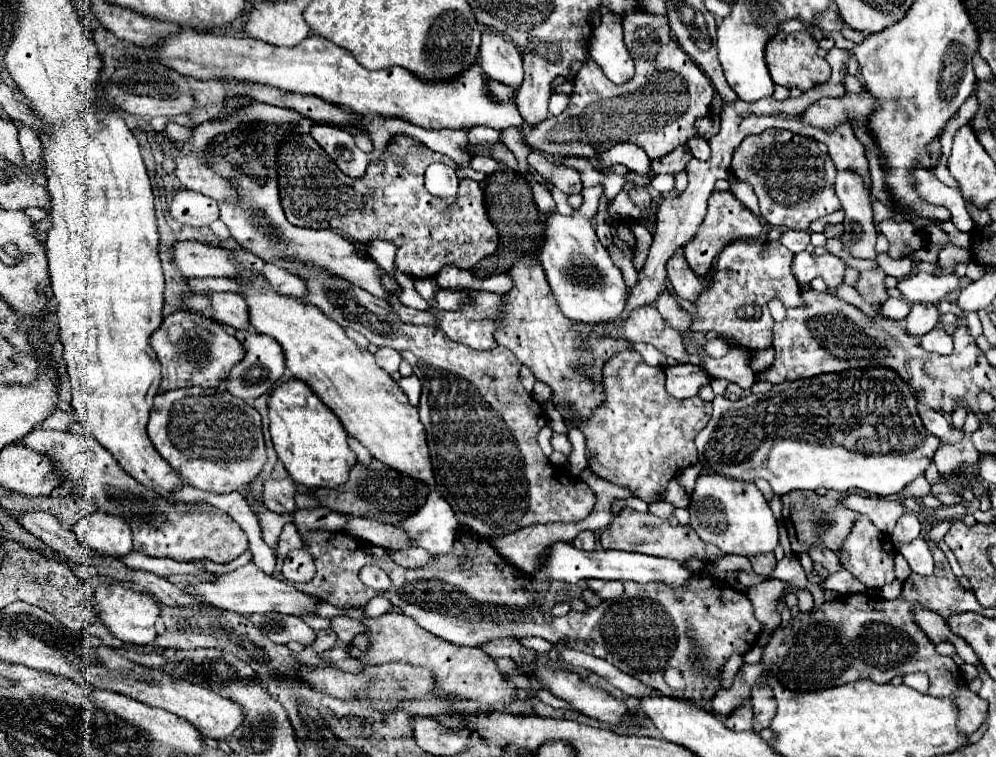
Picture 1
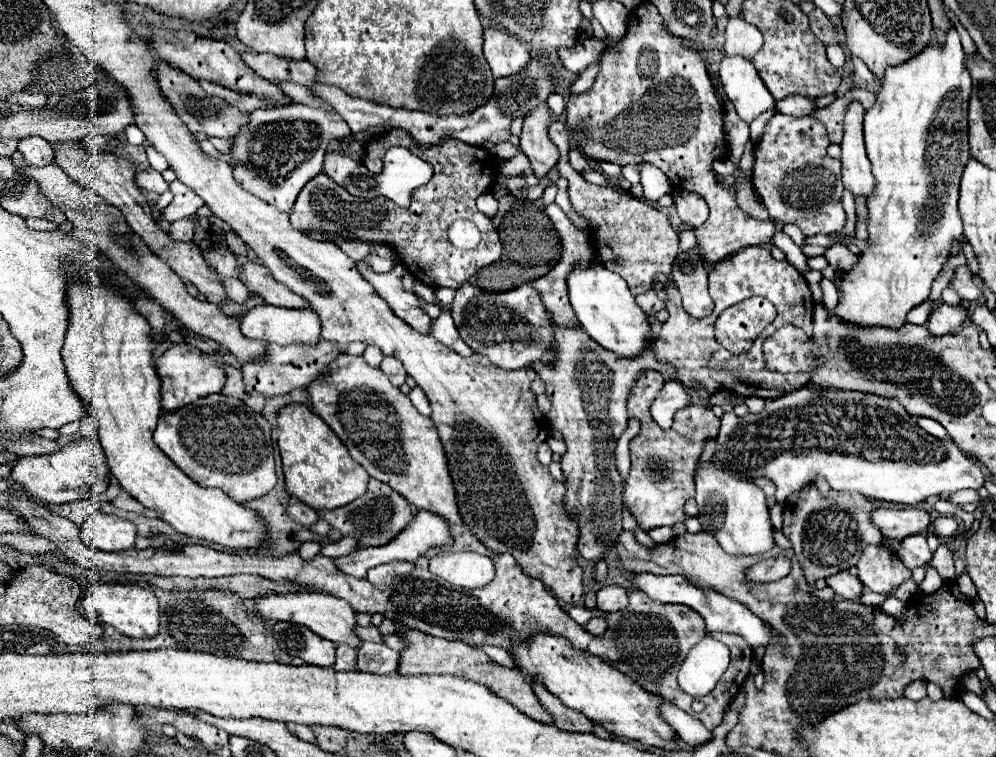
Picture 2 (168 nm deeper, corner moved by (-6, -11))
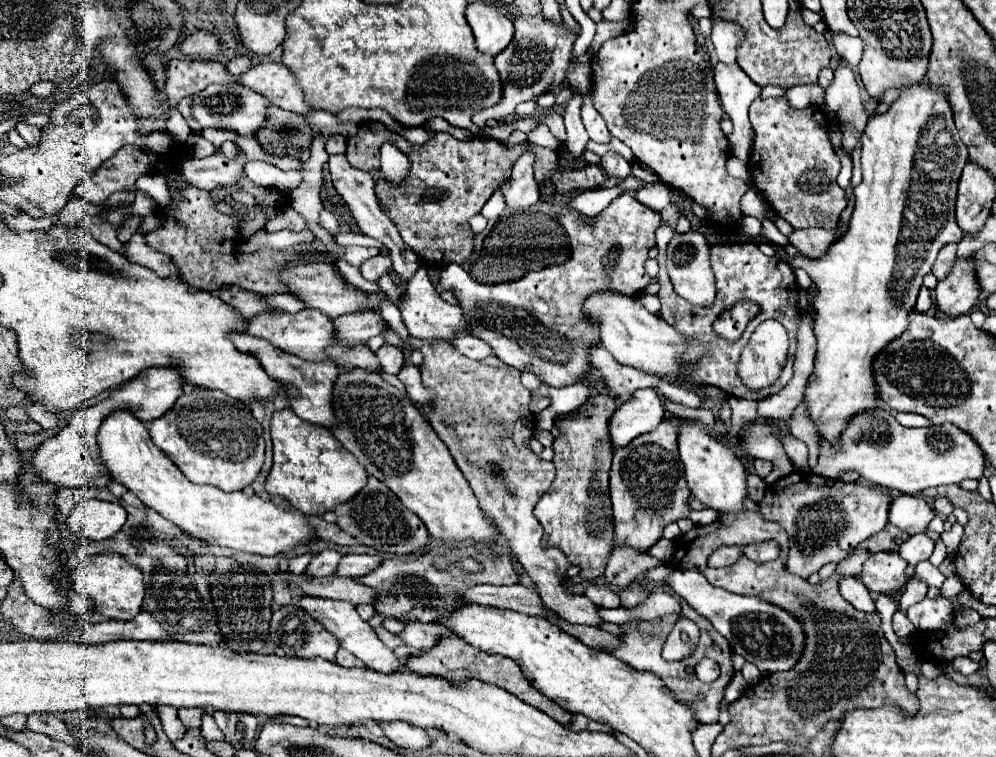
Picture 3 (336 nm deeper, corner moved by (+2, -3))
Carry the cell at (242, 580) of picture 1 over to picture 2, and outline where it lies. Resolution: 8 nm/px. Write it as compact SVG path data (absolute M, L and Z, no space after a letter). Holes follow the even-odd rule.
M288 593L288 595L266 595L256 597L256 605L260 611L260 617L274 619L274 621L292 621L298 625L304 625L312 629L316 635L334 641L350 645L352 649L358 649L362 645L362 639L354 633L356 629L356 611L352 607L334 595L328 593Z

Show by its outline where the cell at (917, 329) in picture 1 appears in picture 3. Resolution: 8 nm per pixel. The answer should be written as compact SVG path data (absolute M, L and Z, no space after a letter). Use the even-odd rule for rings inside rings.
M956 259L950 275L938 281L934 309L942 317L966 315L978 301L980 287L976 283L976 263L970 259Z

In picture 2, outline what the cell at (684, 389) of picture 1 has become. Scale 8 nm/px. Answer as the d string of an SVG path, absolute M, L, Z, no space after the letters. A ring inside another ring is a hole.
M668 381L650 405L650 417L660 429L672 427L672 415L692 403L688 391L678 381Z

